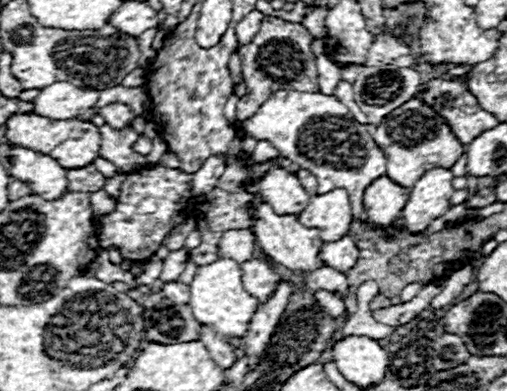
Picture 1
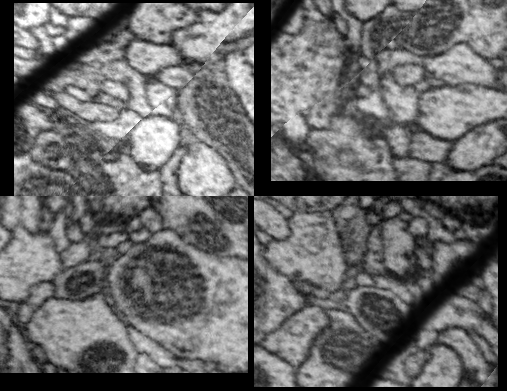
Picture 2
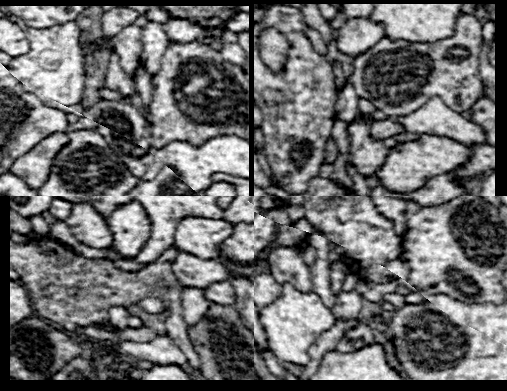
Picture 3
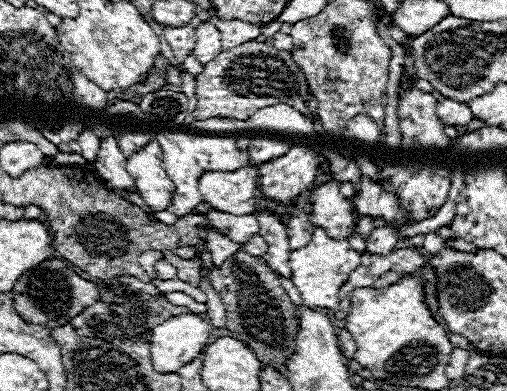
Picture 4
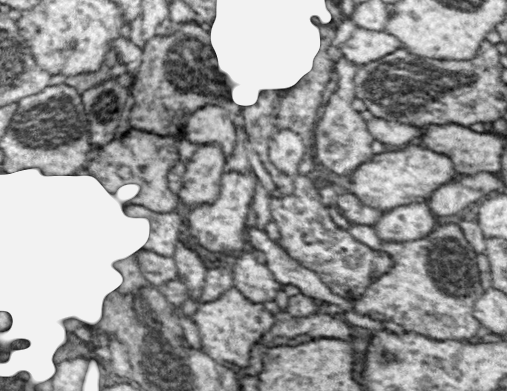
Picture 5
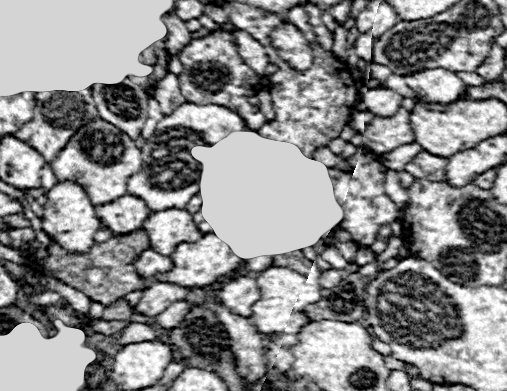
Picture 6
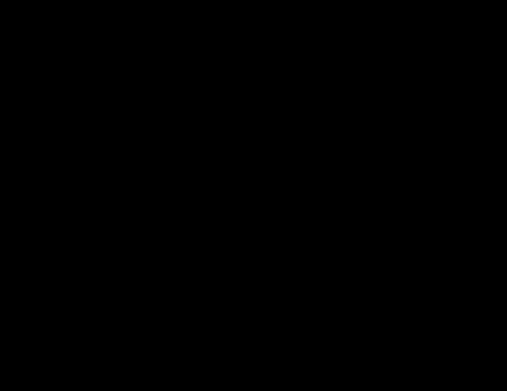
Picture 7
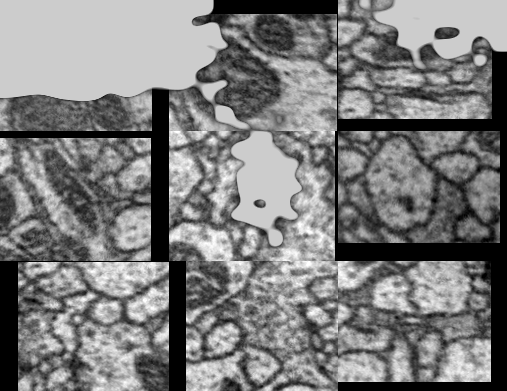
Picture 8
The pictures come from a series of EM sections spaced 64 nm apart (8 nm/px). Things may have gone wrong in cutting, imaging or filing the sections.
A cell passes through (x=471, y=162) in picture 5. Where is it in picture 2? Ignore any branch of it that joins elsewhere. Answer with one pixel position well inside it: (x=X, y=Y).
(x=462, y=66)

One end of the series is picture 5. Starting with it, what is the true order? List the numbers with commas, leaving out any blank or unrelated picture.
5, 4, 3, 2, 1, 6, 8

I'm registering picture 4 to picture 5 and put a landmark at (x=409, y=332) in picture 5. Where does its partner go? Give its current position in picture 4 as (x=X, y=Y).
(x=488, y=256)

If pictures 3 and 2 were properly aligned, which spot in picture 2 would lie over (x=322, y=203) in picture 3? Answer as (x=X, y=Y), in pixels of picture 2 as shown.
(x=334, y=158)

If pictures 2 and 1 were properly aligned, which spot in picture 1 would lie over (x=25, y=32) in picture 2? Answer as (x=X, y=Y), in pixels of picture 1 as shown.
(x=488, y=187)

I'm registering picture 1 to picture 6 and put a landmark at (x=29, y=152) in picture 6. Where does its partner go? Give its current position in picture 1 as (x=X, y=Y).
(x=481, y=137)

